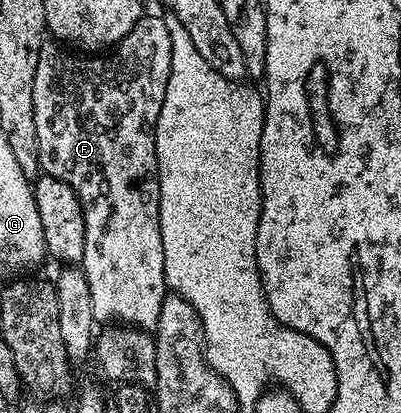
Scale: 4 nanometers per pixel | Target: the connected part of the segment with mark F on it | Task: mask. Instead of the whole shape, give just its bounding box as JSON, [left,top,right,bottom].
[33,16,173,332]

